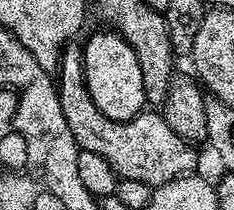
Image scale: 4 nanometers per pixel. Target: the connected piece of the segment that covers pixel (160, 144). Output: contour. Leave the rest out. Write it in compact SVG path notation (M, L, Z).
M71 42L62 49L62 59L59 60L56 69L56 87L60 110L64 110L64 122L68 122L68 130L72 130L72 138L76 138L79 149L83 152L100 154L100 158L104 158L104 162L112 166L112 170L119 178L157 186L175 180L177 176L193 173L197 169L194 168L198 164L198 156L194 153L197 152L195 145L186 143L184 138L180 138L180 134L175 134L157 111L143 110L130 120L113 120L100 114L100 110L96 110L96 102L92 102L86 89L82 50L77 43Z

